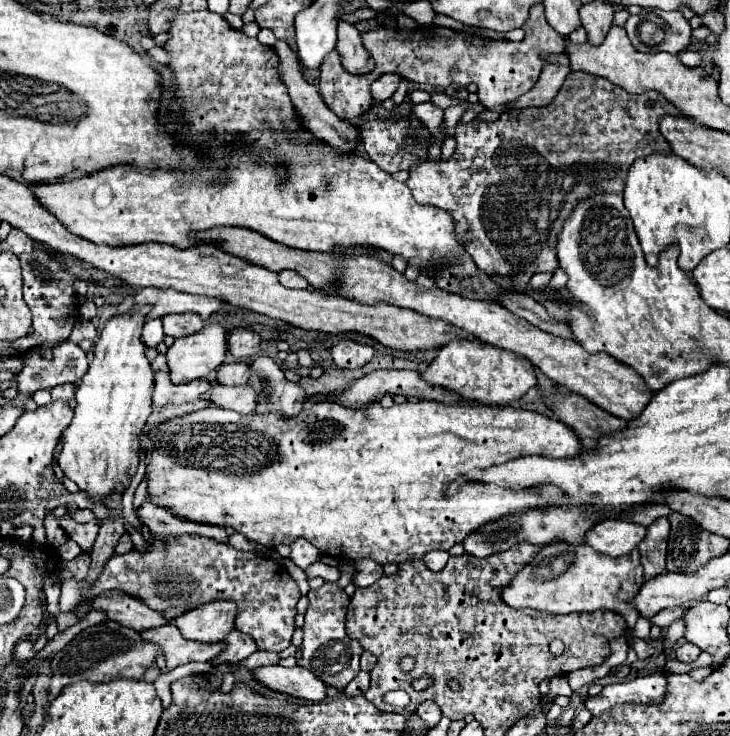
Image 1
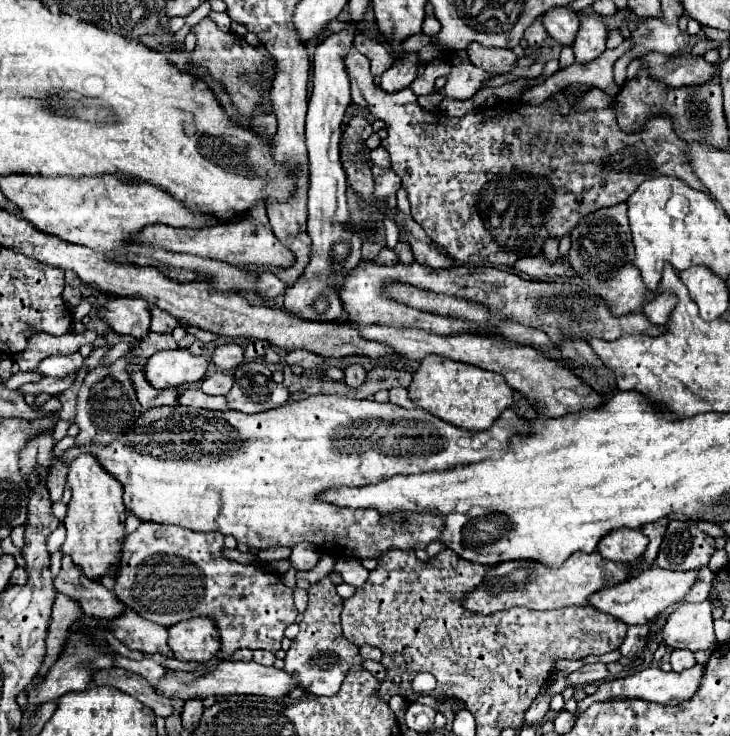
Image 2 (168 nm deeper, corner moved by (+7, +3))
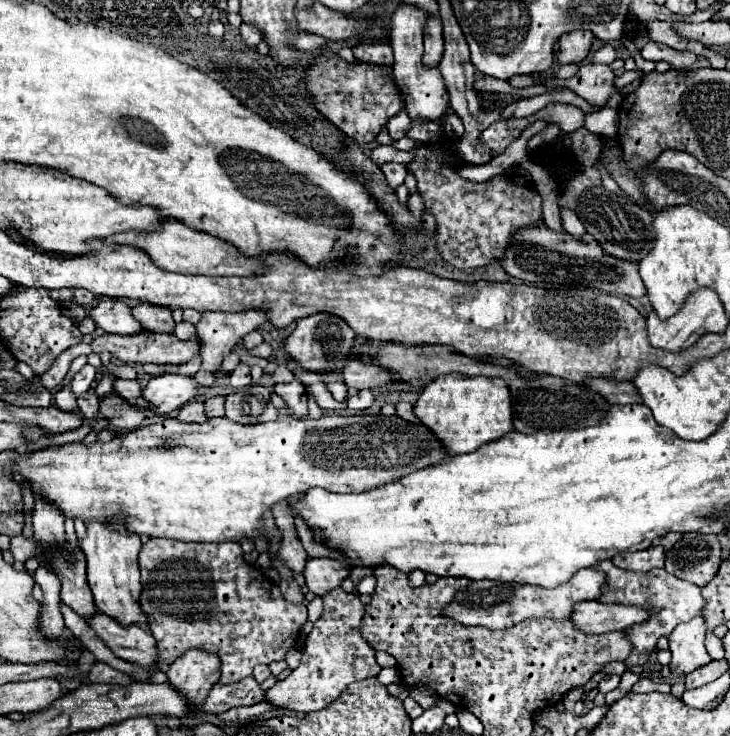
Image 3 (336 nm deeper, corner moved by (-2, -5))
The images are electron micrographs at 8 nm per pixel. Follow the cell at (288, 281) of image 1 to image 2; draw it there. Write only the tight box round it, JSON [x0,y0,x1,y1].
[260,272,286,300]

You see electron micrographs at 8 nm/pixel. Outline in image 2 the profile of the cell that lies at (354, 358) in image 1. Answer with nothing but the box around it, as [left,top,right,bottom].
[344,364,366,388]

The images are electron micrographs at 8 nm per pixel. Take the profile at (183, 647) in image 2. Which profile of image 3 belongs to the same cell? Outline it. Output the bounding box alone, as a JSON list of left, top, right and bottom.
[167,648,221,706]

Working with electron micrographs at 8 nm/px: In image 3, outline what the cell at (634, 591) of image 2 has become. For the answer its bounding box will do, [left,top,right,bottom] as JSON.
[571,600,651,634]

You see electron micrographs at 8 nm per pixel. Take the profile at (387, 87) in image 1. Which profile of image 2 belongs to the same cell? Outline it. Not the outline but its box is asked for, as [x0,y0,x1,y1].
[380,52,422,92]

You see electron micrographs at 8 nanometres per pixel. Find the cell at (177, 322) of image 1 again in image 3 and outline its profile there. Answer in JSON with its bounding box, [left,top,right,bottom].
[133,304,175,334]

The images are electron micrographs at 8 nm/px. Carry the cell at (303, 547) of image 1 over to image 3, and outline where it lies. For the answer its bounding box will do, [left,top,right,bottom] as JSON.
[303,558,349,596]

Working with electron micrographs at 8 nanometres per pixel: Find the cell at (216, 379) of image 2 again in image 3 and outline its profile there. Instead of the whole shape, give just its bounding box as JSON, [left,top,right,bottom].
[205,396,225,418]

